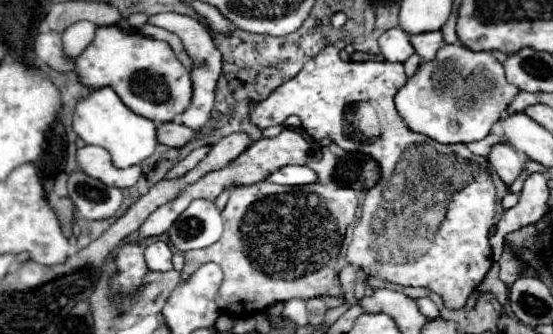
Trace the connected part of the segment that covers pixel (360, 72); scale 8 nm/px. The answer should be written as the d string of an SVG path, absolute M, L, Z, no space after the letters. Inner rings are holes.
M329 44L317 56L313 56L301 72L279 86L267 100L251 106L251 122L259 128L283 124L289 116L299 116L305 132L315 138L331 138L343 150L363 152L375 158L381 166L379 182L367 192L361 208L361 218L353 230L353 240L347 248L345 262L365 270L365 276L375 276L391 284L401 286L425 286L437 292L445 306L461 310L471 292L477 290L485 274L489 272L493 258L489 246L489 228L495 216L495 186L489 174L487 158L475 156L465 144L439 144L423 134L411 132L395 110L393 96L407 82L403 64L399 62L343 62L339 58L339 46ZM355 104L373 104L379 118L379 134L363 136L347 114L355 110Z

